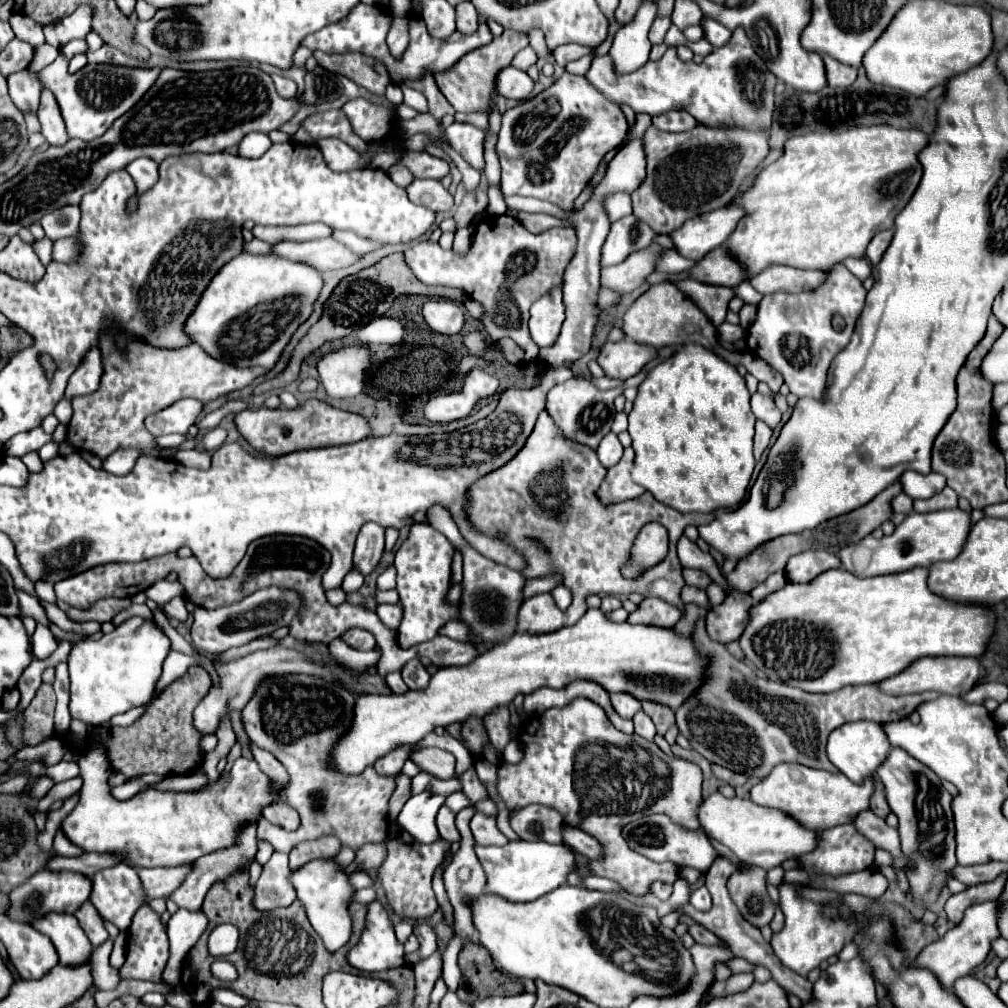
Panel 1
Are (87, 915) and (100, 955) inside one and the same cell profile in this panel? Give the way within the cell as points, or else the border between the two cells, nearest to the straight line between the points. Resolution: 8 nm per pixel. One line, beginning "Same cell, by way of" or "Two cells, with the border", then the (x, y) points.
Two cells, with the border (93, 948), (99, 947), (100, 945), (102, 945), (102, 943), (105, 943), (109, 939), (108, 931), (106, 930), (106, 927), (104, 925), (104, 919)

